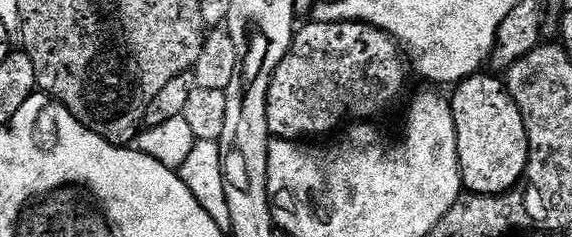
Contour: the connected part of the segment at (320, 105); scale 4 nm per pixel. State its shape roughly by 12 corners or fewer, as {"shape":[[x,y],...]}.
{"shape":[[356,20],[294,32],[267,91],[283,141],[391,108],[406,58]]}

